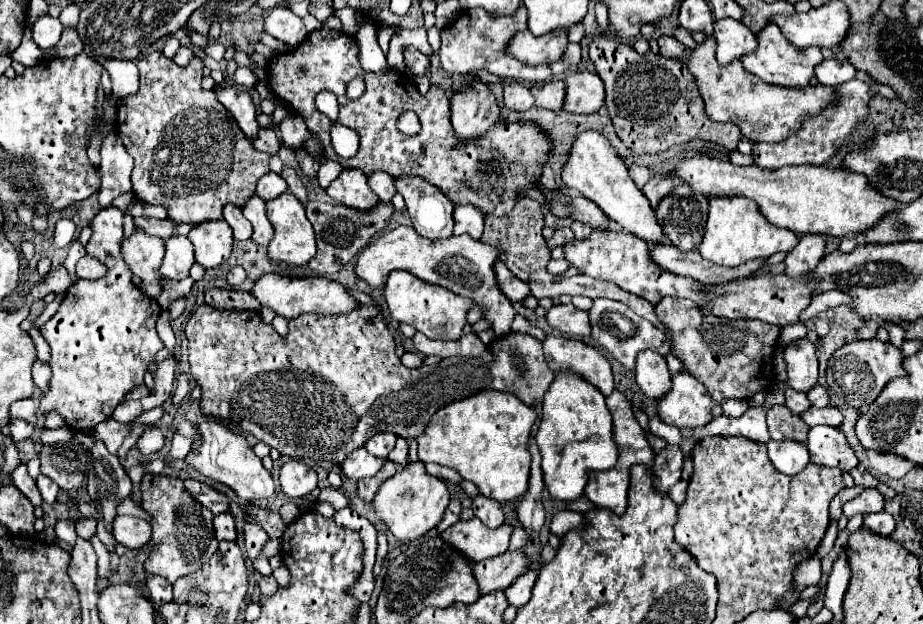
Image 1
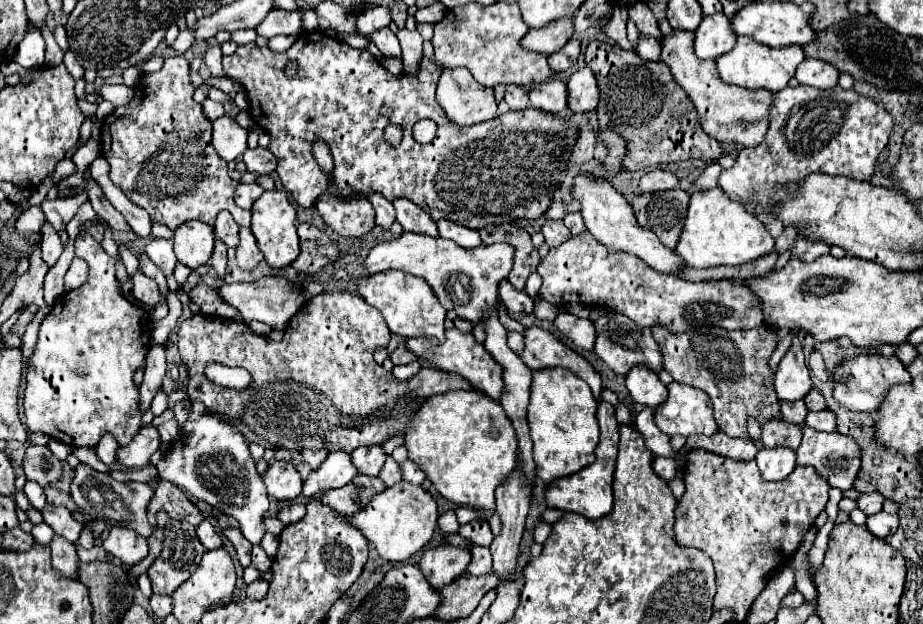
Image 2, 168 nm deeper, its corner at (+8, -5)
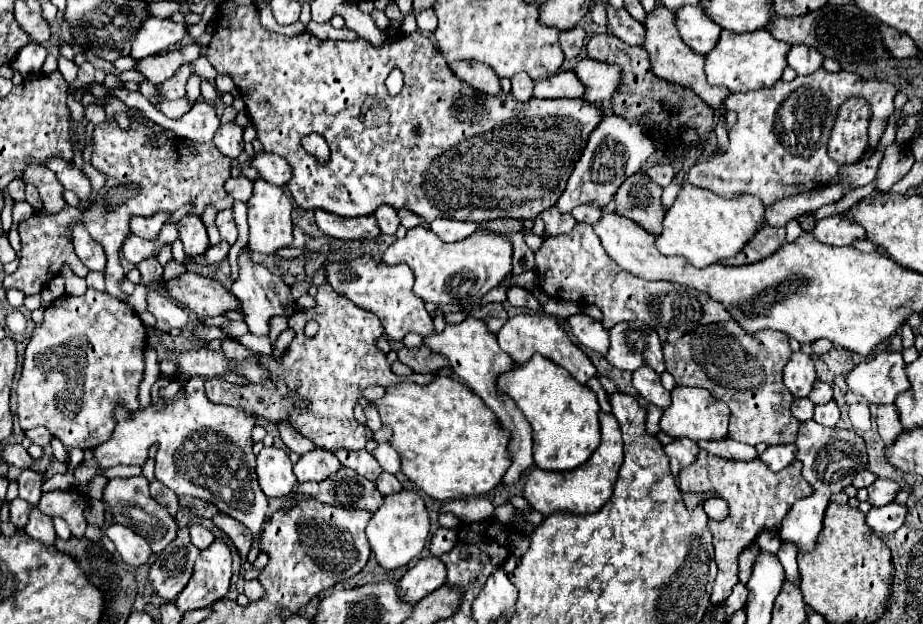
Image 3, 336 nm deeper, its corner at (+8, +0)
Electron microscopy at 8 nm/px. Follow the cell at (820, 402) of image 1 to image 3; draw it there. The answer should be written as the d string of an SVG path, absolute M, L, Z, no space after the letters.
M817 380L815 386L813 386L813 390L811 390L811 394L809 394L809 400L813 404L827 404L831 398L833 398L831 386L825 384L825 382L821 382L821 380Z

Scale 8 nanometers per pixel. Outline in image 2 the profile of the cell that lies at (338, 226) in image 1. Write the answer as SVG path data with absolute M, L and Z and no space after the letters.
M301 223L299 229L299 241L301 241L301 255L295 263L291 263L297 271L315 275L321 269L325 269L329 263L335 263L339 257L339 247L325 229L315 227L313 223Z

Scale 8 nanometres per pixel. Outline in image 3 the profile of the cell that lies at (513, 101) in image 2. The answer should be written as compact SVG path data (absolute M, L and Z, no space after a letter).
M527 72L515 74L515 76L511 78L511 82L513 82L511 92L513 92L513 96L515 96L517 100L527 102L527 100L533 96L533 86L535 86L535 82L527 76Z

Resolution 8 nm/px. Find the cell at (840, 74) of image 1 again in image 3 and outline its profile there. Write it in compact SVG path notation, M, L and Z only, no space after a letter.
M795 44L787 52L787 66L801 76L813 74L817 68L821 68L821 64L823 64L823 56L811 46Z

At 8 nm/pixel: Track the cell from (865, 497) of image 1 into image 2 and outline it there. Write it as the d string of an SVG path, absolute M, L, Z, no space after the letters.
M869 493L869 495L859 495L857 499L857 507L865 513L865 515L875 515L881 511L885 497L881 493Z

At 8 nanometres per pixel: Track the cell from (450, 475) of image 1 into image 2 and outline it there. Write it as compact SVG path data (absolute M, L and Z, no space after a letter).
M413 461L401 463L401 471L403 471L403 479L409 479L411 483L419 483L421 485L425 481L425 473Z

